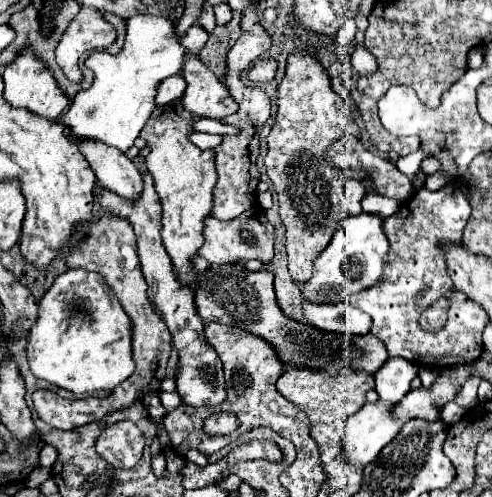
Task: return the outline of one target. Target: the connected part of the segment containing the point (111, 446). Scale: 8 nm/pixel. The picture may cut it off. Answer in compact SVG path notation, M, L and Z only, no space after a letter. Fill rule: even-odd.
M124 420L106 426L96 440L96 452L115 469L129 469L140 460L144 436L134 422Z

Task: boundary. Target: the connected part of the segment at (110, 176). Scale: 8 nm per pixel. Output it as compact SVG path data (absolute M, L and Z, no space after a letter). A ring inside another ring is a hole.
M72 138L78 144L80 152L88 160L100 184L126 200L138 198L142 192L142 176L120 150L112 150L112 146L104 146L100 142L80 142L80 138Z

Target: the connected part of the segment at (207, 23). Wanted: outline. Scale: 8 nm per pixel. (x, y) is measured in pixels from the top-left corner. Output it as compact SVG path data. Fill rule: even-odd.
M212 6L208 8L202 8L202 14L200 14L200 20L198 20L198 26L202 26L206 32L212 32L214 30L214 12L212 12Z

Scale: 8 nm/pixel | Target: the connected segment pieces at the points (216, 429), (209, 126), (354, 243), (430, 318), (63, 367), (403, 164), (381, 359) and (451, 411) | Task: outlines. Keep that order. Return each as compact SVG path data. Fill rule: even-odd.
M214 412L204 418L204 432L208 436L228 436L238 428L234 412Z
M192 118L192 128L194 130L200 130L200 132L210 132L210 134L236 134L238 130L236 128L232 128L232 126L224 126L224 124L220 124L220 122L216 122L216 120L206 120L206 118Z
M358 214L344 220L332 242L316 258L312 278L304 282L302 298L312 302L346 302L348 296L376 286L384 280L384 262L388 254L388 240L382 232L382 218L376 214Z
M438 298L432 306L428 306L428 310L424 310L424 314L420 314L420 328L428 332L440 332L446 322L446 316L448 316L448 300Z
M70 268L54 280L52 288L38 304L38 320L28 336L28 364L36 378L66 388L74 394L114 390L134 372L132 320L128 320L128 314L120 306L114 290L100 274L82 268Z
M422 150L412 152L412 154L408 154L406 158L400 158L400 160L398 160L398 170L400 170L402 174L406 174L411 180L415 177L416 172L419 171L420 162L422 162L424 158L426 158L426 156L424 156Z
M242 264L232 266L212 266L210 272L200 274L196 308L200 318L208 322L224 322L234 324L240 322L242 330L264 338L282 362L282 372L290 368L310 368L310 370L326 370L328 376L340 374L342 368L352 366L352 370L364 370L368 374L376 374L388 360L386 346L372 334L352 336L352 334L328 334L316 330L308 322L298 322L286 316L274 294L274 276L268 270L246 272Z
M454 402L446 404L444 410L442 410L442 414L440 414L440 418L442 418L444 424L456 424L462 416L464 416L464 408L460 408L460 406L454 404Z

